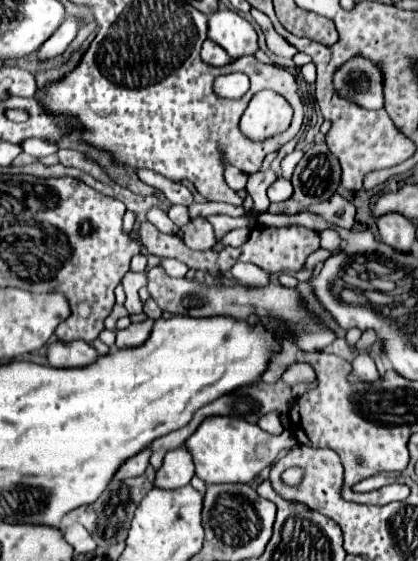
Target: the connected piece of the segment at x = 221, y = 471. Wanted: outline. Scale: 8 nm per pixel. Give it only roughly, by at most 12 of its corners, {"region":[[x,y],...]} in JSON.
{"region":[[208,417],[186,441],[206,483],[248,483],[290,449],[234,417]]}

